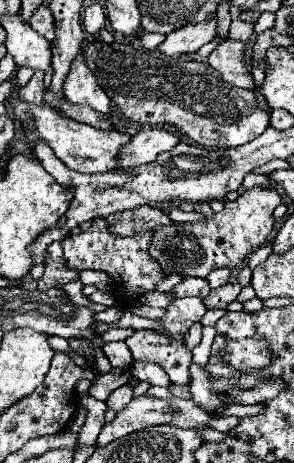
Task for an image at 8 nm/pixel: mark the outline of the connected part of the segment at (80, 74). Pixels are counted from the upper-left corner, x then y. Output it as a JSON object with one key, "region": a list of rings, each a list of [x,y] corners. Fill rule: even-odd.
{"region":[[[81,56],[73,64],[73,68],[65,80],[63,94],[65,94],[67,102],[79,104],[79,106],[91,106],[107,122],[111,122],[111,100],[103,92],[103,88],[97,84],[97,78],[93,76],[93,72],[89,72],[85,68],[85,64],[81,62]]]}

